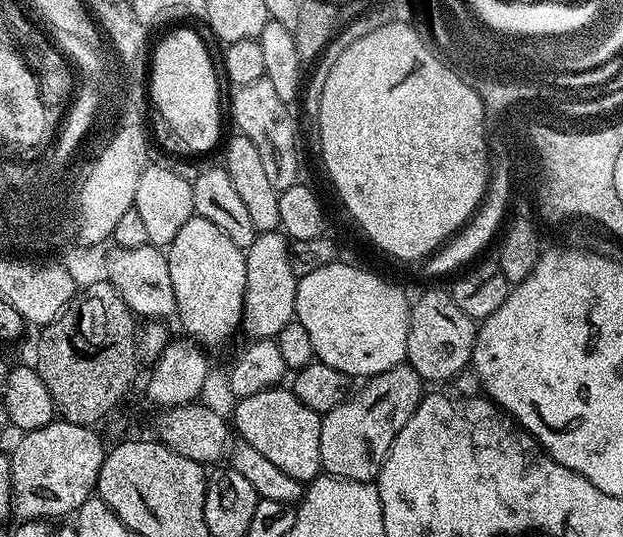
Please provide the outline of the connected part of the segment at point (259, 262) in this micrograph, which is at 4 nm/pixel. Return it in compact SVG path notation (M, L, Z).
M279 230L266 231L257 234L254 245L246 248L244 260L246 261L246 289L244 290L244 322L243 334L248 334L249 340L275 339L286 325L296 318L296 285L298 277L294 269L290 269L288 249L290 243Z

